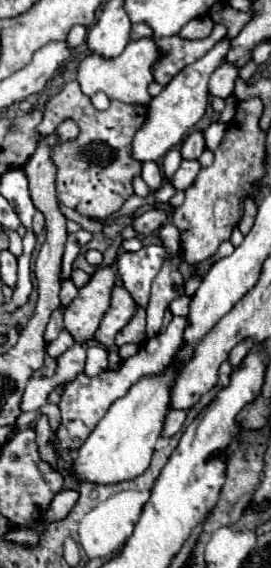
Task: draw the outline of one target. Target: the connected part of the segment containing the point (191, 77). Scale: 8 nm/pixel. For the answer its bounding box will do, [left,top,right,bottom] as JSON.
[132,37,230,161]

